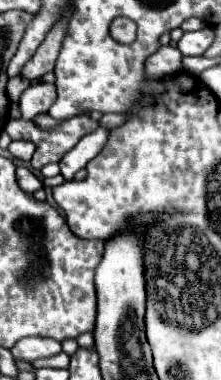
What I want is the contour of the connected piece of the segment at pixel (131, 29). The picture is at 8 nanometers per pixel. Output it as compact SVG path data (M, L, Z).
M118 17L110 26L110 35L120 43L132 43L136 39L136 24L129 18Z

